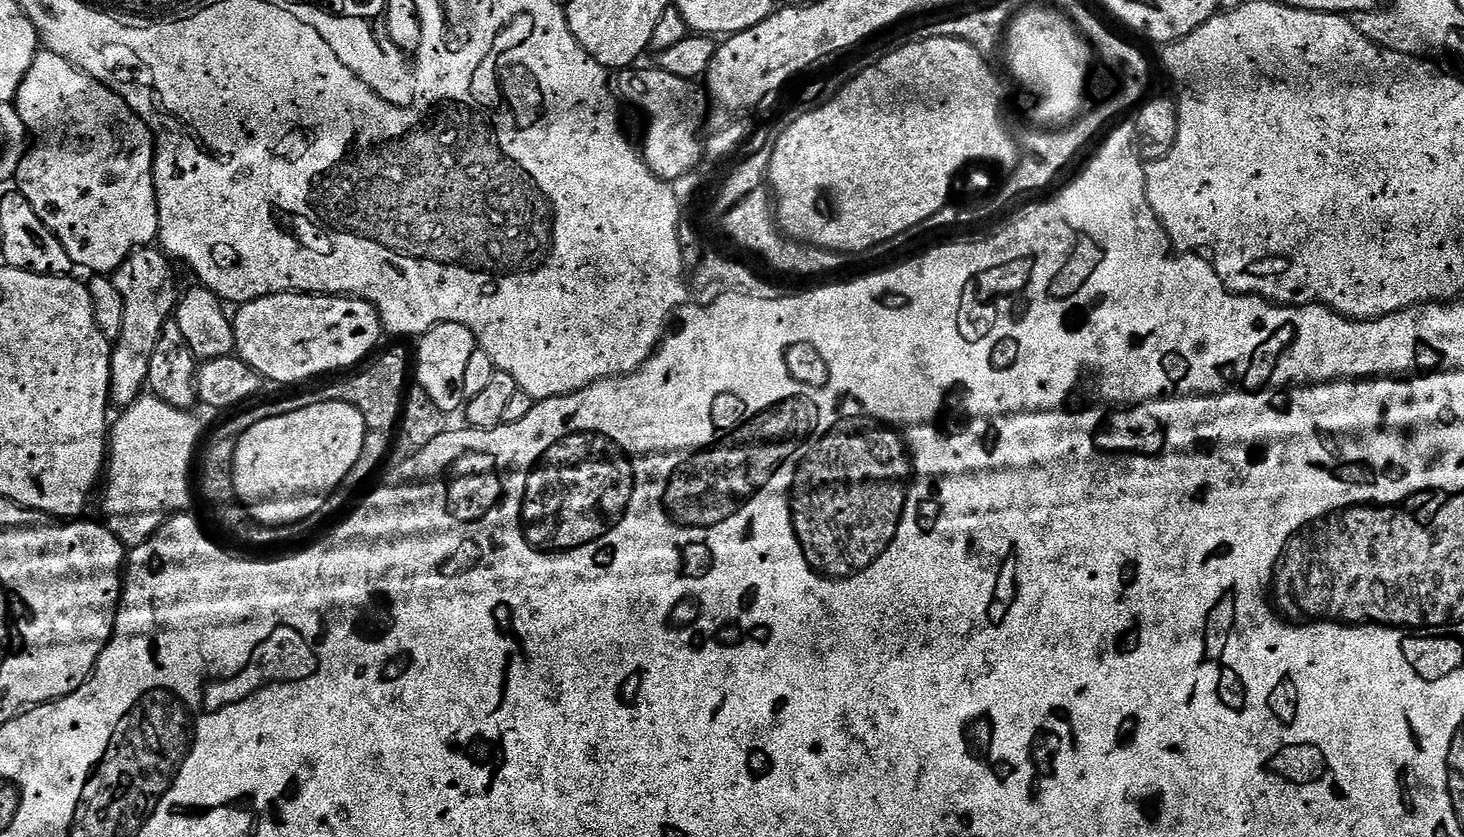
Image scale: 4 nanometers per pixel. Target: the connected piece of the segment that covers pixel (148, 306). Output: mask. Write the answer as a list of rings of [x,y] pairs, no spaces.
[[[159,247],[138,248],[129,254],[126,262],[111,273],[110,279],[118,286],[122,302],[126,306],[126,318],[122,318],[122,334],[112,344],[113,405],[127,406],[140,399],[150,374],[150,358],[154,358],[154,346],[162,326],[175,313],[178,291],[176,276],[172,273],[173,261]]]

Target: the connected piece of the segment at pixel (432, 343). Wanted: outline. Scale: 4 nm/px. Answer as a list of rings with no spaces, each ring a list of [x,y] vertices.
[[[435,324],[429,332],[419,337],[420,344],[414,348],[414,380],[419,388],[430,394],[434,406],[445,414],[459,413],[466,403],[462,390],[466,366],[470,354],[478,347],[474,334],[461,324]]]

